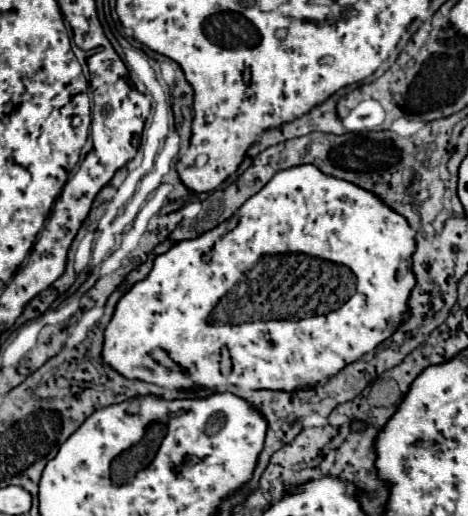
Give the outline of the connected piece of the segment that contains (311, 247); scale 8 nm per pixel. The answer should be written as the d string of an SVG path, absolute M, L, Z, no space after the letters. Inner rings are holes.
M297 165L293 169L283 169L281 173L275 173L275 177L251 199L247 199L241 209L229 219L217 225L217 229L211 229L209 233L203 233L201 237L193 241L181 241L173 245L167 253L159 255L153 263L151 273L133 285L117 303L113 319L109 321L105 329L105 341L103 341L103 361L111 367L117 369L123 377L129 379L139 379L139 381L149 381L153 385L165 387L165 389L177 389L177 391L191 391L191 389L215 389L219 385L231 383L223 373L221 373L221 347L229 347L229 353L233 357L233 371L235 371L235 385L243 389L271 389L271 391L287 391L293 393L297 389L313 389L313 385L325 385L333 375L337 375L343 367L351 365L353 361L359 361L365 357L365 353L371 353L381 341L391 337L399 327L401 321L409 315L405 309L409 309L409 293L413 291L415 277L411 269L413 261L413 249L417 247L415 243L415 229L401 217L399 213L393 213L381 197L373 197L367 189L361 189L359 185L349 185L349 181L341 181L337 177L325 177L315 165ZM265 255L307 255L315 259L325 259L333 267L331 269L311 269L307 263L309 261L299 261L301 269L279 269L279 261L265 261ZM153 349L163 349L173 363L177 363L183 371L169 371L163 365L159 365L149 353Z

